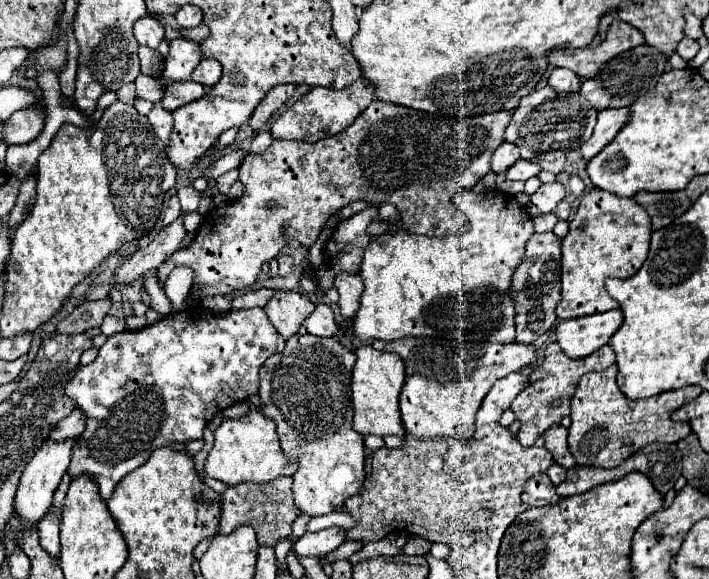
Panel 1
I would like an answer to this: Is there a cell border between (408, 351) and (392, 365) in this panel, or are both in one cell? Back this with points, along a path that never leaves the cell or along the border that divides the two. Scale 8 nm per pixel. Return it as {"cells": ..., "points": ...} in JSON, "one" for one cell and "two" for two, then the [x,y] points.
{"cells":"two","points":[[372,345],[376,350],[397,354],[403,360],[405,382],[399,395],[399,409],[405,432]]}

